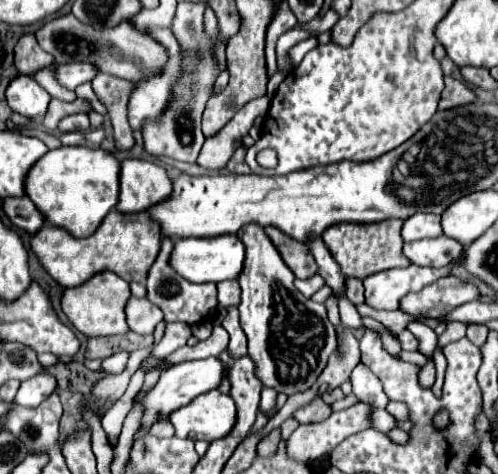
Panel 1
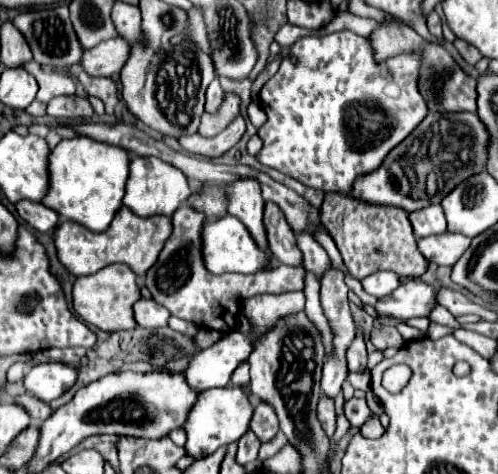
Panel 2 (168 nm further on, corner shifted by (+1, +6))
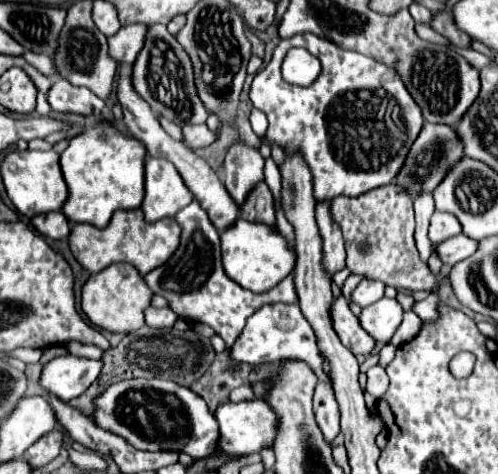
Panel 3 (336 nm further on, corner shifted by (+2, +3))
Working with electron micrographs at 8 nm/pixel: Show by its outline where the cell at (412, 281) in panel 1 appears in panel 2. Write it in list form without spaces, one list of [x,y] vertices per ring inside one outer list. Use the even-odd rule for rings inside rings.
[[[376,272],[362,280],[362,288],[376,298],[388,296],[388,292],[396,290],[398,286],[400,286],[400,278],[394,272]]]

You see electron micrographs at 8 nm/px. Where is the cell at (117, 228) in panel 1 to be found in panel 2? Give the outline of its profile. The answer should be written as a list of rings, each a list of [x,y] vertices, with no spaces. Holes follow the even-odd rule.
[[[122,206],[110,228],[106,232],[92,232],[88,228],[84,228],[82,224],[76,222],[62,222],[58,224],[56,232],[54,232],[54,242],[58,248],[58,258],[60,262],[74,274],[74,276],[86,276],[86,274],[94,274],[100,268],[114,264],[114,262],[124,262],[132,268],[132,272],[136,276],[144,276],[154,262],[158,260],[160,250],[164,248],[164,242],[170,238],[172,234],[172,220],[170,216],[150,216],[150,218],[140,218],[136,216],[132,210],[128,210],[126,206]]]

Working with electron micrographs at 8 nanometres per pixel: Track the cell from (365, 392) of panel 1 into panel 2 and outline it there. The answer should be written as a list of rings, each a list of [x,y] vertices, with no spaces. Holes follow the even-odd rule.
[[[356,326],[356,336],[352,340],[352,344],[346,350],[346,362],[348,362],[348,370],[350,372],[358,372],[364,370],[366,366],[366,344],[364,344],[364,330],[360,326]]]

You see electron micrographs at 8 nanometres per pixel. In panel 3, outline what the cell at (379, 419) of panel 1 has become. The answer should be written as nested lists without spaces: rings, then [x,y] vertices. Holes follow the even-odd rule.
[[[271,303],[271,305],[259,307],[247,319],[243,333],[229,349],[229,359],[235,365],[239,365],[239,363],[259,365],[259,363],[273,363],[279,359],[303,359],[313,367],[319,381],[325,381],[331,385],[329,375],[323,371],[323,357],[317,349],[315,333],[311,329],[311,325],[307,323],[307,319],[303,319],[303,313],[299,311],[297,303],[289,303],[289,305],[287,303]]]

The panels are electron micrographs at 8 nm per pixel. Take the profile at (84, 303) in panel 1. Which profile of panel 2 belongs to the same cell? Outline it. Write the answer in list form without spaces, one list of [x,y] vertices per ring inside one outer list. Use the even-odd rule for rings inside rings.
[[[112,264],[112,266],[98,270],[96,274],[80,276],[74,282],[72,296],[74,296],[74,310],[84,322],[104,332],[136,328],[132,306],[134,302],[140,300],[140,288],[136,284],[136,274],[126,264]]]

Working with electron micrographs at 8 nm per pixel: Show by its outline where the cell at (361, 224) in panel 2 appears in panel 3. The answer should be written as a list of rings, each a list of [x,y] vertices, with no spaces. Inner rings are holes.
[[[383,185],[371,189],[359,197],[335,197],[329,201],[331,217],[343,231],[347,249],[347,269],[353,275],[365,279],[377,279],[395,289],[431,291],[437,285],[437,277],[419,259],[415,249],[415,219],[413,219],[413,199],[405,189],[397,185]]]

